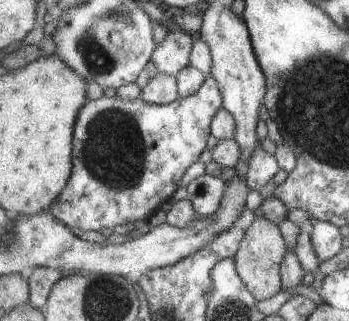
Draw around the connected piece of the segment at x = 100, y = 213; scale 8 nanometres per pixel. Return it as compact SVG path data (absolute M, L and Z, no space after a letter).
M211 72L207 75L206 82L202 85L202 88L199 88L199 91L195 95L178 97L174 102L167 105L151 105L141 98L133 101L125 101L118 97L108 98L108 96L86 101L84 108L82 108L80 115L78 115L73 136L73 175L70 177L69 183L62 191L61 196L52 203L50 208L51 213L67 227L79 228L80 230L94 230L98 232L102 230L102 228L112 229L117 224L130 226L132 222L140 222L140 220L152 227L149 223L150 216L154 216L154 214L160 210L162 204L171 199L172 194L174 194L174 192L178 190L178 186L181 185L180 180L182 180L182 176L186 174L186 170L188 170L194 162L200 160L200 154L206 150L206 144L208 144L208 138L210 138L211 124L213 123L214 116L216 116L217 112L224 106L225 100L221 93L221 86Z

